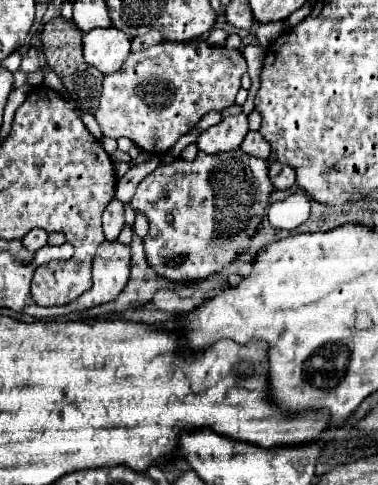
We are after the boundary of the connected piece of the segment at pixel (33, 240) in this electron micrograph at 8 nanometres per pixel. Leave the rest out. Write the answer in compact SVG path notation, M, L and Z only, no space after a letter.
M41 228L29 230L29 234L25 234L25 238L23 238L23 246L25 246L29 252L37 252L37 250L43 248L45 244L47 244L47 232L41 230Z

